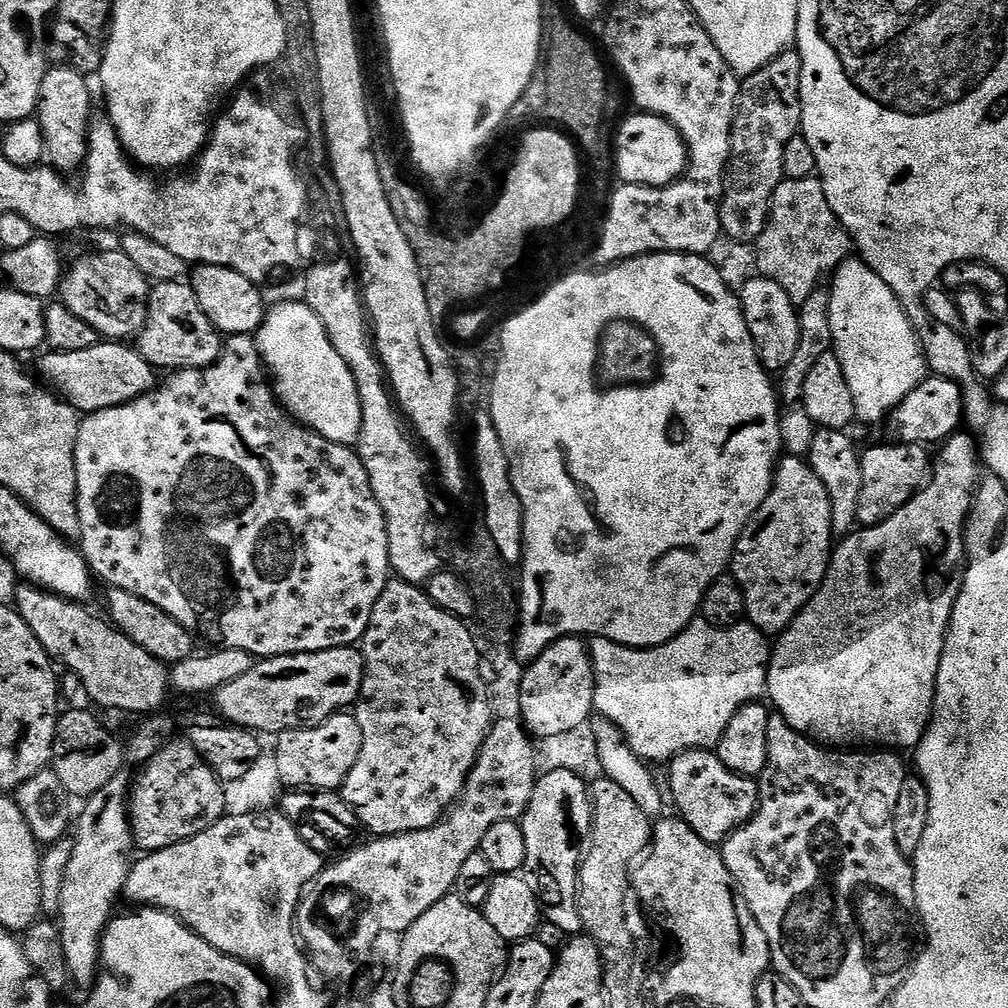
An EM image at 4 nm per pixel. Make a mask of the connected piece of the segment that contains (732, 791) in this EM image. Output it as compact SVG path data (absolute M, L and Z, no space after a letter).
M704 751L680 752L673 756L667 765L666 788L673 792L675 811L689 824L690 830L694 830L702 842L720 846L737 828L751 820L760 806L760 786L753 777L740 776L722 766L715 751Z

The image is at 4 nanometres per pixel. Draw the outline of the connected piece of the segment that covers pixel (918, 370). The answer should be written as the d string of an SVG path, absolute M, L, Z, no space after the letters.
M843 260L831 280L828 293L831 351L835 352L842 374L846 374L846 383L850 385L856 420L876 424L925 380L924 353L908 321L905 305L900 303L894 290L870 270L865 260Z

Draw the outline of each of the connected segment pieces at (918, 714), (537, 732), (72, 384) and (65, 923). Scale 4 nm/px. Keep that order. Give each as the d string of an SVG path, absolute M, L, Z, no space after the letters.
M965 434L949 436L939 449L940 457L935 457L930 468L927 484L906 501L901 508L881 524L861 527L844 540L835 545L832 559L828 562L828 572L820 589L812 596L812 601L798 613L791 624L779 633L777 642L770 652L768 661L768 691L767 699L772 699L771 707L777 708L779 715L796 732L823 742L828 746L883 746L888 750L900 748L915 749L932 718L932 709L936 702L936 679L938 666L944 653L944 638L948 634L948 626L952 622L952 608L960 588L964 585L964 570L966 567L966 525L972 510L972 502L977 487L982 479L980 472L980 456L976 453L976 444Z
M564 636L523 669L518 716L533 737L566 734L591 721L596 706L595 693L596 675L589 645L579 636Z
M98 342L90 346L90 350L48 350L45 353L40 360L39 372L43 383L81 414L129 404L152 391L158 383L157 369L152 368L135 347L124 342Z
M119 774L110 779L108 785L87 801L88 809L80 816L80 821L74 824L73 853L70 864L62 881L61 910L58 915L58 927L62 938L62 950L66 954L68 974L73 985L81 984L84 990L91 989L97 975L100 942L104 938L104 930L108 927L109 920L113 919L112 907L116 899L121 899L126 878L130 871L130 859L127 852L133 851L132 822L126 811L126 797L130 792L130 780L124 774Z

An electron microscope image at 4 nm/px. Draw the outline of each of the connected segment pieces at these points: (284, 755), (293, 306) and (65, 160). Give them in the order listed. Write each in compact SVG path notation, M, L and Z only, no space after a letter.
M348 710L334 713L329 720L313 728L293 728L291 732L279 733L277 740L280 741L277 742L274 753L276 775L279 783L288 790L311 790L316 794L335 793L343 789L350 770L354 770L354 764L358 762L358 754L362 754L362 726L358 726L355 715Z
M303 302L277 304L269 307L262 326L254 334L254 339L260 351L260 359L270 373L270 380L274 385L274 395L284 411L304 427L311 428L312 431L330 442L355 445L356 441L360 439L362 428L362 402L358 398L358 386L354 382L354 374L350 374L346 362L342 362L342 358L334 350L322 322L314 314L314 310L310 310Z
M63 62L49 67L46 78L42 78L42 94L36 107L35 119L41 126L47 163L61 174L79 173L88 156L88 130L94 109L92 92L84 80L87 80L85 73Z

